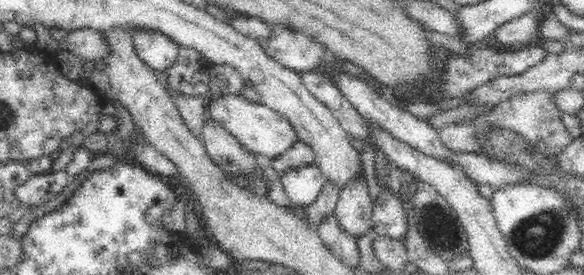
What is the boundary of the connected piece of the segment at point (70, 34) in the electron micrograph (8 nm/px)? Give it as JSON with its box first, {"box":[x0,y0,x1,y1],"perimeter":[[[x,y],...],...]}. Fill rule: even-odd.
{"box":[62,26,106,61],"perimeter":[[[89,26],[67,30],[62,42],[63,46],[83,61],[100,59],[106,50],[101,34]]]}

